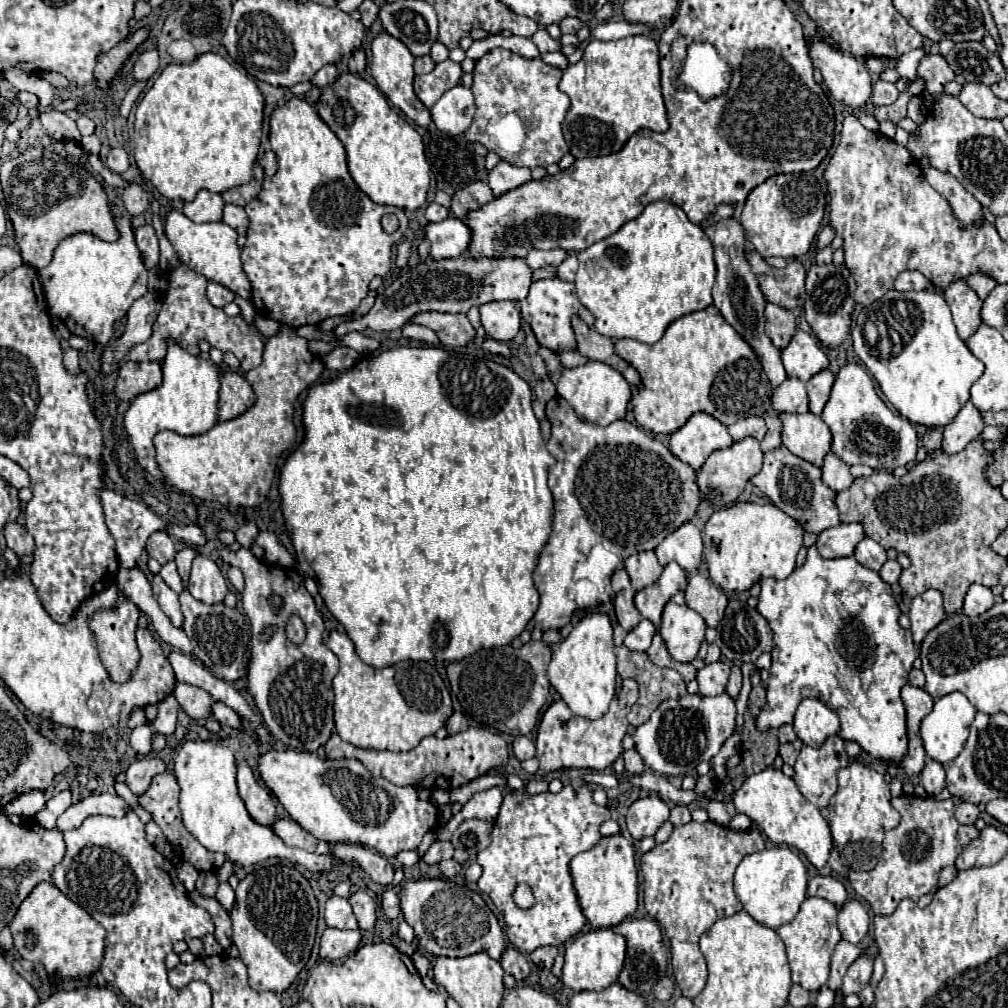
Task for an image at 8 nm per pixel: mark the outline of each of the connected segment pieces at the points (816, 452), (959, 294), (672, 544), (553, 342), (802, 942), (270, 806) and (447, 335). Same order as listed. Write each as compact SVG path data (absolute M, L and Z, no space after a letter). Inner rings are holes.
M780 413L782 421L782 445L794 455L822 467L822 459L830 453L832 433L820 415L814 413Z
M962 279L950 283L942 293L944 293L946 303L952 309L958 335L962 341L966 341L982 325L982 319L980 319L982 299Z
M684 523L674 533L670 533L658 547L656 557L660 565L676 561L686 573L696 571L702 563L702 533L694 523Z
M558 277L540 279L540 281L532 283L524 305L520 305L520 311L522 311L522 319L532 325L532 331L536 333L536 339L540 345L552 349L554 353L576 351L576 339L574 339L574 331L570 327L570 319L572 319L572 315L576 315L580 311L580 299L576 297L574 283L562 281Z
M806 897L802 901L800 911L796 913L794 921L776 929L786 945L788 963L792 969L792 981L802 985L808 991L818 991L828 981L830 955L832 955L836 943L842 939L840 931L836 927L836 915L838 915L838 907L834 903L820 899L820 897Z
M246 761L238 765L238 789L250 817L260 825L272 827L272 823L278 819L276 805L270 797L270 791L256 779L254 771L248 767Z
M418 313L412 323L432 329L446 347L460 347L476 337L476 329L470 325L464 313Z

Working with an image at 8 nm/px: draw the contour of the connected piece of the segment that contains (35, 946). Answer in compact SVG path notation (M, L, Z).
M38 883L32 889L30 897L18 907L10 931L14 937L14 951L18 957L34 963L42 981L46 981L46 977L82 979L100 969L106 931L82 907L72 903L64 893L58 893L54 883Z

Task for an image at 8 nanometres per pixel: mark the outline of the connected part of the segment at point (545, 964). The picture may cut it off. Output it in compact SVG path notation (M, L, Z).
M538 947L536 951L530 953L530 959L540 969L552 969L556 955L558 955L556 947Z

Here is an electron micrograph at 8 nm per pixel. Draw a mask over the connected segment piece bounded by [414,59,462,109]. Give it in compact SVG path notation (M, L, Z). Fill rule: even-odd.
M446 59L438 63L432 73L414 77L414 93L430 109L448 89L460 83L460 77L462 77L460 63Z

